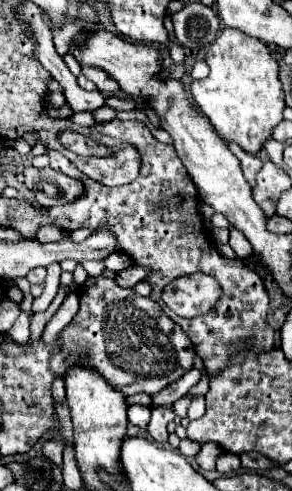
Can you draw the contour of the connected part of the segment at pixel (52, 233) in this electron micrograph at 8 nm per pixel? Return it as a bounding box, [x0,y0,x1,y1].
[37,226,61,244]

